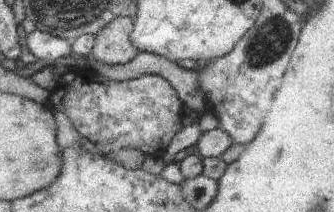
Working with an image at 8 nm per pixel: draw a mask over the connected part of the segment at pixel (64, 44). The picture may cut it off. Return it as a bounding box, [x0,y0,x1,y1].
[25,28,72,64]

